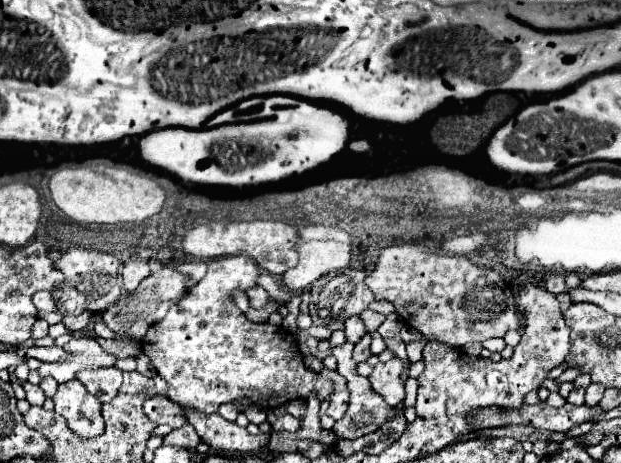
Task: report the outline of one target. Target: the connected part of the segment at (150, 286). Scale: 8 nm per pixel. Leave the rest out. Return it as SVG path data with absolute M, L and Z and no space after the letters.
M165 267L165 269L161 269L159 273L149 275L149 277L137 287L137 291L133 291L131 295L125 295L125 297L119 299L117 303L113 303L109 309L105 309L105 311L101 313L101 319L103 319L103 323L105 323L111 331L115 331L117 335L123 335L123 337L131 337L131 339L141 341L141 339L145 337L147 329L149 329L147 317L159 307L159 303L163 303L163 301L167 301L167 299L177 299L177 297L181 297L185 291L187 291L187 289L185 289L185 277L183 277L179 271Z

